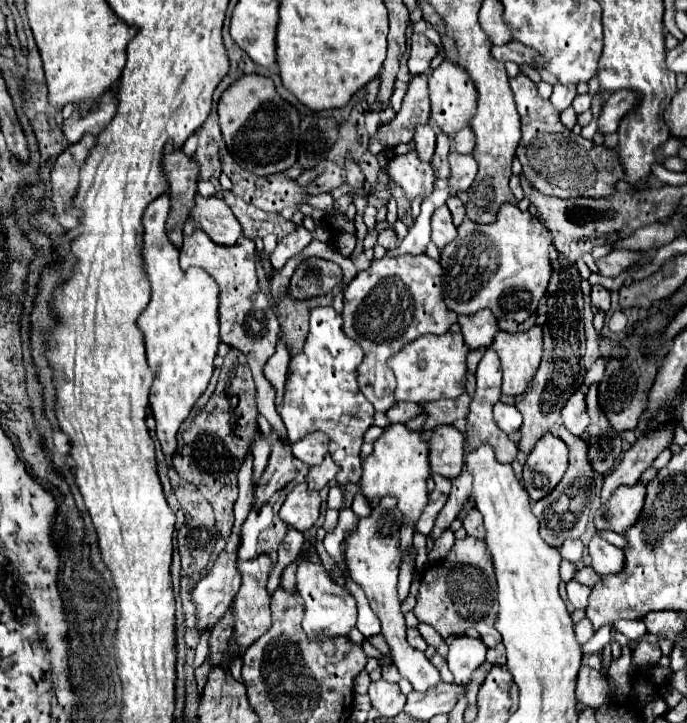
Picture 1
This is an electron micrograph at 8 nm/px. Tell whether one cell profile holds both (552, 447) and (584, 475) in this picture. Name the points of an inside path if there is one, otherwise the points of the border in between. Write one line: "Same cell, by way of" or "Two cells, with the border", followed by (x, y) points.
Two cells, with the border (532, 502), (539, 501), (539, 499), (549, 495), (567, 472), (568, 447), (558, 436)

